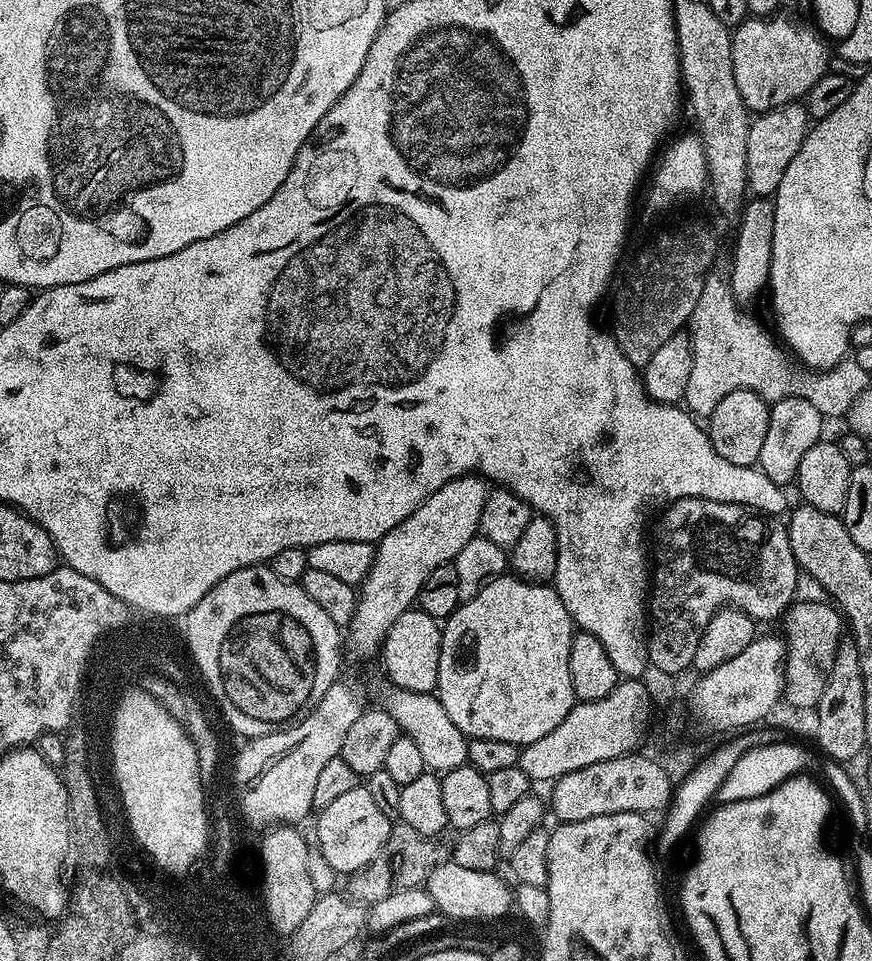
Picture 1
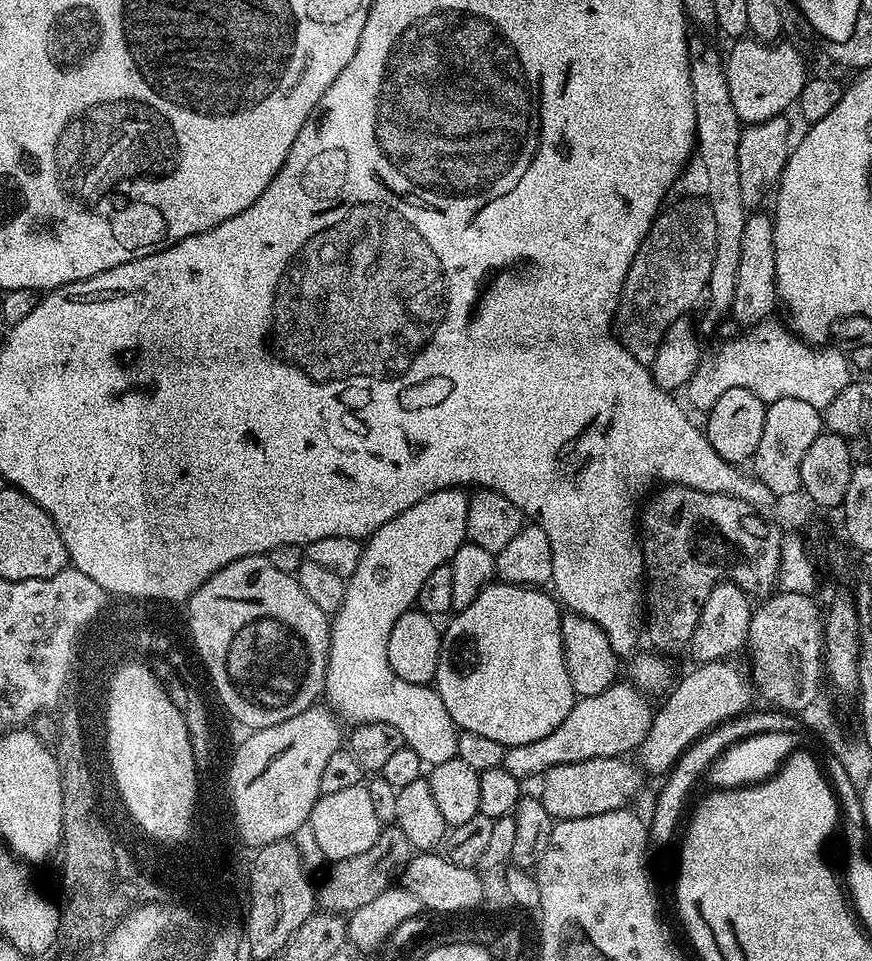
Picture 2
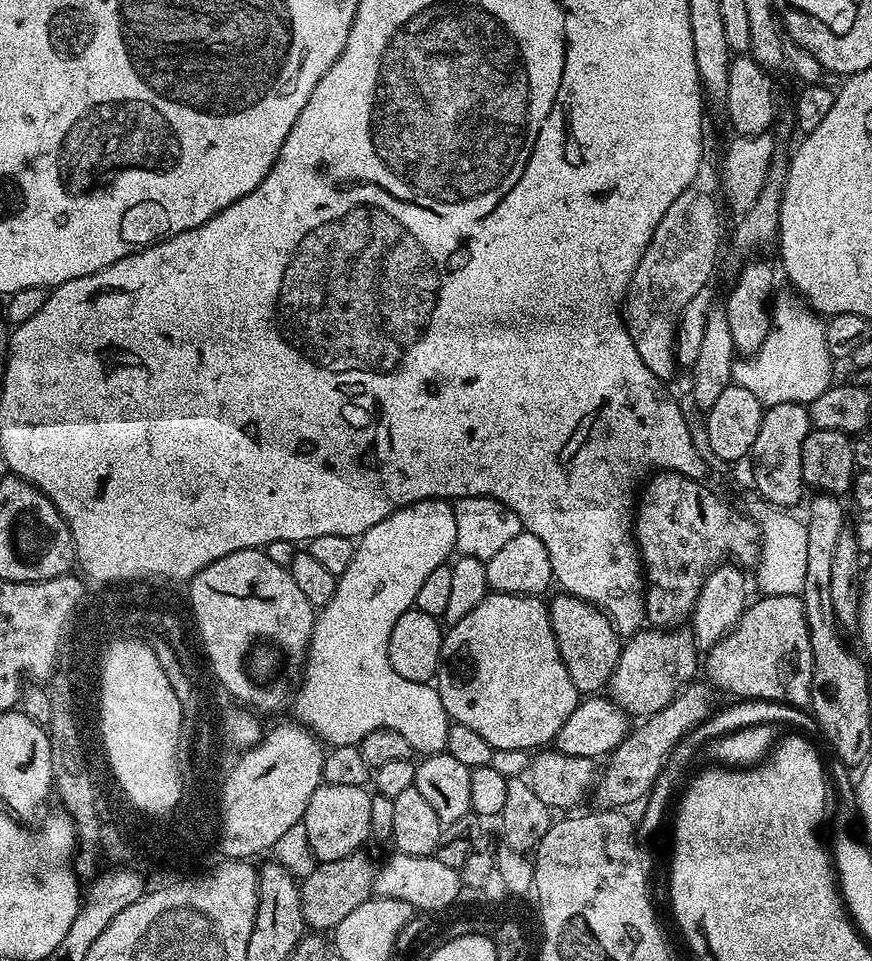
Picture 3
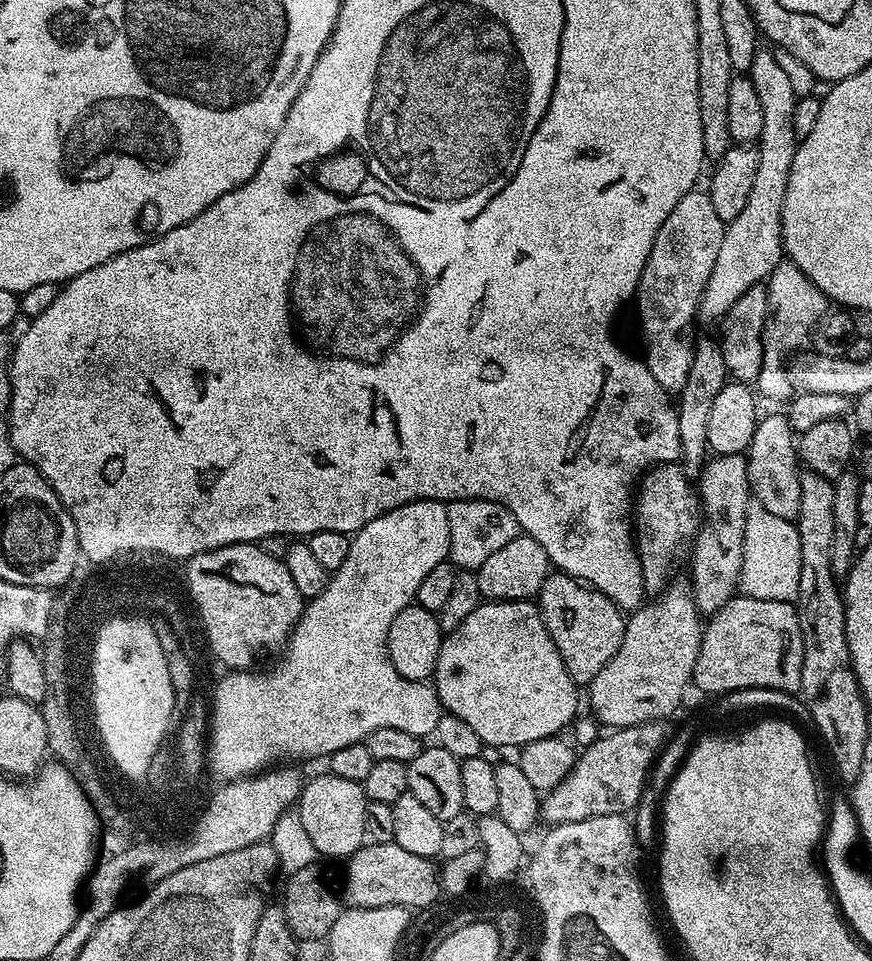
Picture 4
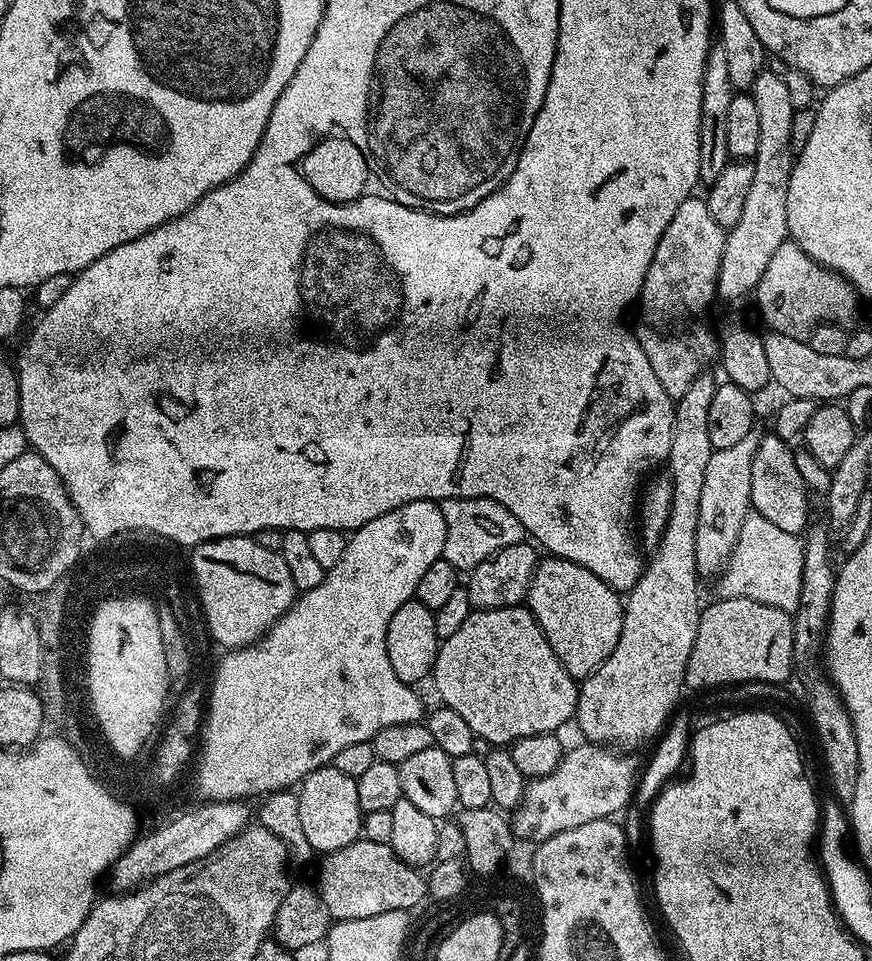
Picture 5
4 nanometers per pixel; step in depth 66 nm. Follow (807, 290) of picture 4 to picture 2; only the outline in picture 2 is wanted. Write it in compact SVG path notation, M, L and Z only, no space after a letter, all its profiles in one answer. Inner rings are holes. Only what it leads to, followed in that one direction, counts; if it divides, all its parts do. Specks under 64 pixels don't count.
M772 323L755 325L754 331L745 331L748 332L745 336L726 341L712 357L701 360L700 368L686 388L692 395L694 407L707 410L726 394L726 390L745 388L765 402L794 398L823 410L852 383L854 369L849 357L839 348L824 346L817 350L808 341L800 339L791 327Z

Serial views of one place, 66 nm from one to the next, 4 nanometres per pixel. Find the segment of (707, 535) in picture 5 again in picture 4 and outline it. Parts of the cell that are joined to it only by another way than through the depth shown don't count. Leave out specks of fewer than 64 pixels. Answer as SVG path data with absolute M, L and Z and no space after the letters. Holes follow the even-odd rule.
M713 455L703 465L698 477L698 495L702 505L702 523L691 545L690 591L696 603L696 611L710 617L722 610L722 606L726 606L737 595L740 587L746 514L750 503L747 459L743 455Z

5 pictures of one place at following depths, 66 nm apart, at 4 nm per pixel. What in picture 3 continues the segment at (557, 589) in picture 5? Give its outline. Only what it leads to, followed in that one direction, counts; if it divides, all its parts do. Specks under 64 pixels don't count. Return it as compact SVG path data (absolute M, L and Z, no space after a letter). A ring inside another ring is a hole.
M559 595L550 600L548 613L560 647L560 657L570 674L570 682L574 682L576 691L581 694L599 693L607 685L618 662L622 637L605 612L590 602L577 596Z

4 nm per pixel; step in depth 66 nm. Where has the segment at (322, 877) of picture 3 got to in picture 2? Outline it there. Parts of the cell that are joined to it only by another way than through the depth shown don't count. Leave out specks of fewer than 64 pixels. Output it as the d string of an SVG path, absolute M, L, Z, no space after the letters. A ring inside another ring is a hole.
M388 826L381 831L380 836L362 854L356 854L354 858L335 861L328 872L328 881L318 888L318 904L325 912L333 914L351 914L357 912L366 902L378 898L382 890L393 887L398 877L403 873L404 867L414 855L411 842L402 834L402 830L395 826Z

